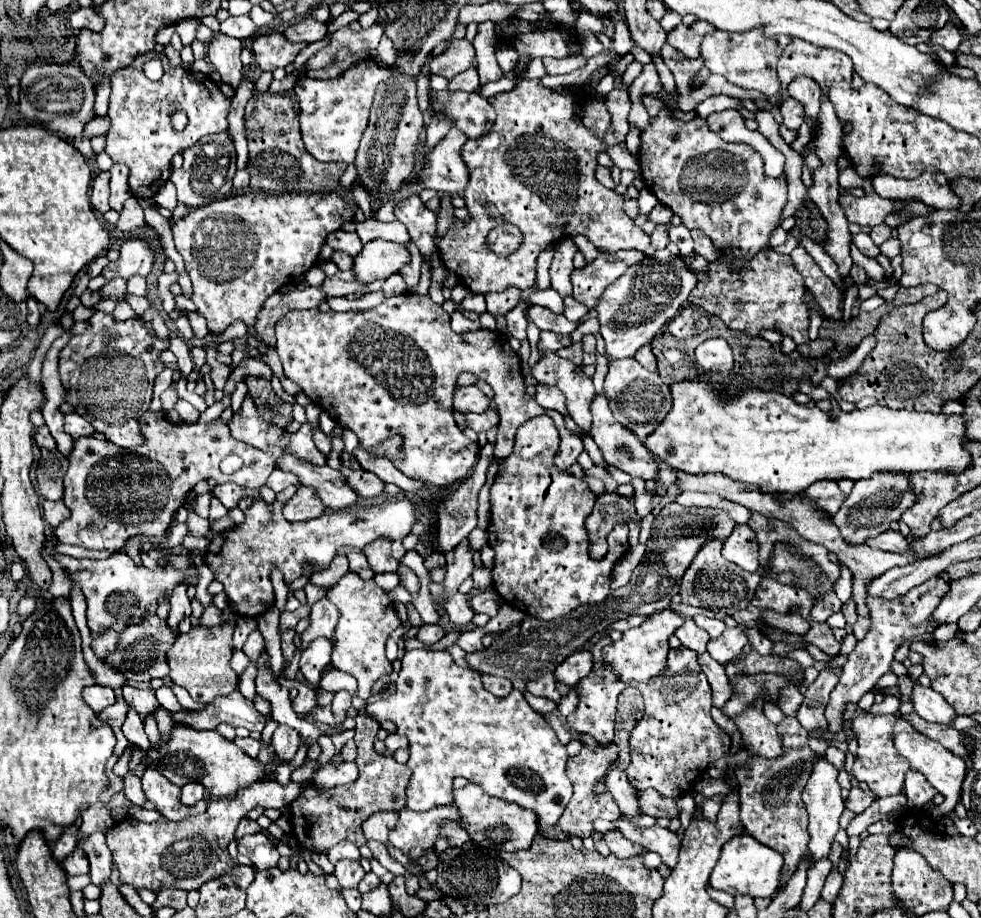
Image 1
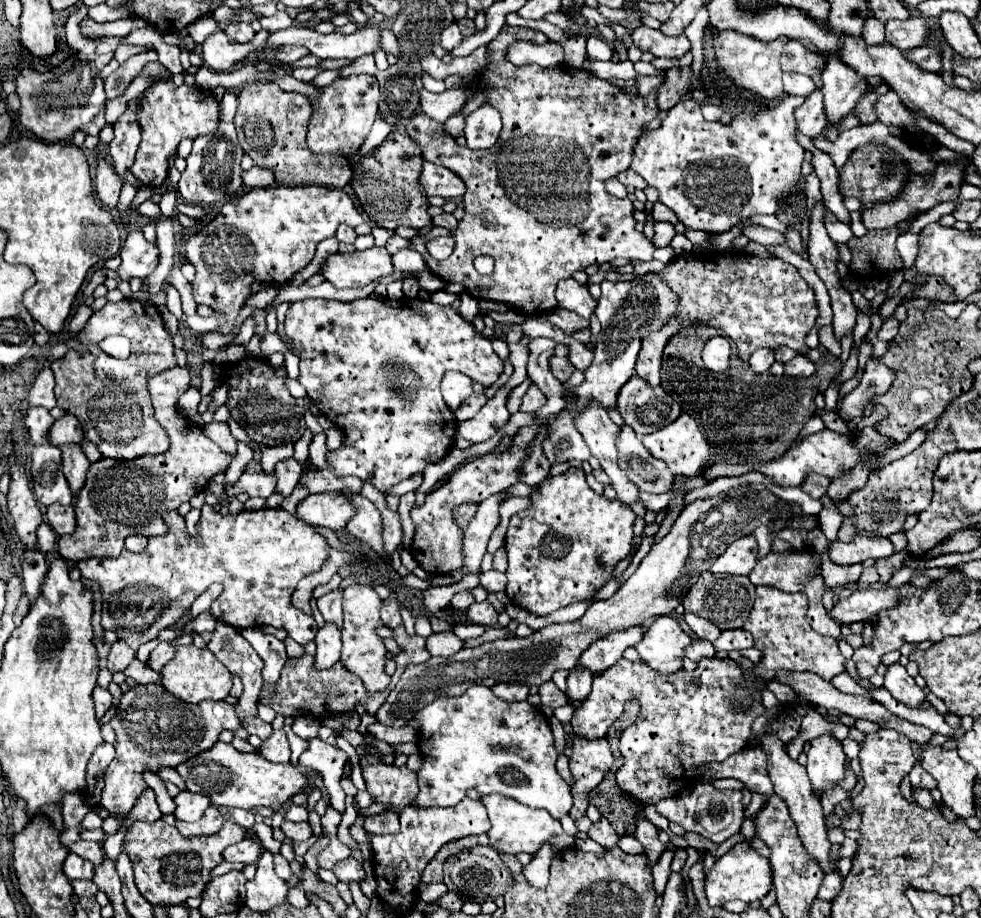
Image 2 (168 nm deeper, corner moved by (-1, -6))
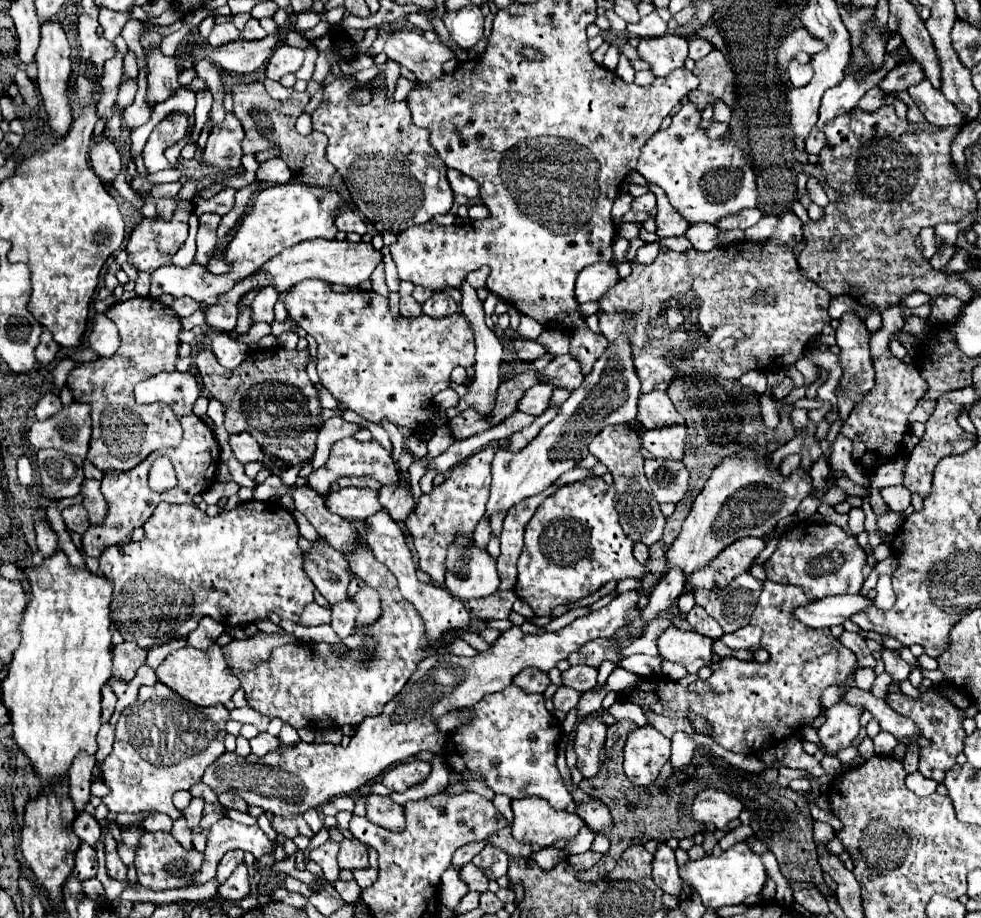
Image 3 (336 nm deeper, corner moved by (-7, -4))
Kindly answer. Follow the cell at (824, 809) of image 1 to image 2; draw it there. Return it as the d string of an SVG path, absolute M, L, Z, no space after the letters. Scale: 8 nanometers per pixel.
M818 736L810 740L806 770L812 782L812 792L816 798L822 798L828 790L836 786L844 778L844 762L846 754L842 752L842 744L834 736Z

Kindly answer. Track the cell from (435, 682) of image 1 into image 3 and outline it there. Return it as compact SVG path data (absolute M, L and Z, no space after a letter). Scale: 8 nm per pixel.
M516 684L506 686L500 692L484 696L476 706L476 718L450 732L446 742L446 760L450 762L450 770L458 772L462 776L462 782L466 782L470 776L480 774L486 778L488 786L496 794L506 794L510 798L526 798L526 796L540 796L546 798L556 810L564 810L572 798L568 790L564 788L564 782L560 778L560 772L556 768L556 752L560 742L560 722L554 714L550 714L544 706L544 694L528 694Z

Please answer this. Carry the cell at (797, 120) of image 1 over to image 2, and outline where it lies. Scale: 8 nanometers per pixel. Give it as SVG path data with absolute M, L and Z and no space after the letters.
M816 90L812 96L804 100L802 106L798 106L798 112L794 112L794 118L798 120L798 130L810 138L818 136L822 128L826 126L826 116L822 108L822 92Z

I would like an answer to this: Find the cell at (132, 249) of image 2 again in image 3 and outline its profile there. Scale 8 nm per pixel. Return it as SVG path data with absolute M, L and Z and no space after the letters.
M178 200L178 206L170 220L164 220L160 214L156 214L154 218L142 218L142 222L130 234L130 240L126 246L126 250L130 252L128 262L132 262L138 270L146 270L146 272L152 272L160 266L170 266L172 256L178 252L178 248L184 244L188 236L188 216L192 212L194 212L192 200Z

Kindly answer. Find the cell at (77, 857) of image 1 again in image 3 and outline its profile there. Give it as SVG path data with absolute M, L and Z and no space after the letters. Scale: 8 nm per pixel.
M82 842L76 852L76 864L74 864L74 876L82 882L96 876L96 850Z

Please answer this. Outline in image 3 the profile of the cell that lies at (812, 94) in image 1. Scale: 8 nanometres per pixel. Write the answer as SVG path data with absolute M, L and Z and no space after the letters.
M792 60L788 66L788 78L792 86L806 86L812 80L812 66Z

